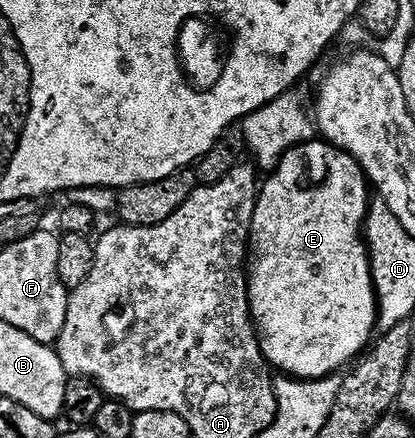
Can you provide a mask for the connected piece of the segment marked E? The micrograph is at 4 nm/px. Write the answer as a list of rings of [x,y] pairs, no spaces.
[[[326,140],[305,142],[283,155],[278,166],[266,175],[267,182],[265,178],[259,188],[259,199],[255,201],[255,215],[251,225],[253,249],[249,254],[249,281],[247,283],[247,296],[251,299],[251,317],[257,327],[259,341],[268,363],[276,371],[284,370],[287,374],[296,374],[294,377],[299,380],[326,378],[339,372],[335,370],[341,369],[346,362],[354,363],[368,349],[367,341],[370,340],[371,333],[377,330],[377,295],[365,241],[365,223],[369,213],[369,205],[367,206],[369,178],[366,173],[363,175],[363,169],[364,167],[356,162],[352,154],[348,154],[346,150]]]

